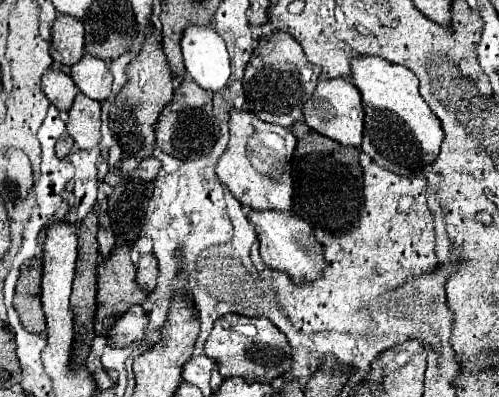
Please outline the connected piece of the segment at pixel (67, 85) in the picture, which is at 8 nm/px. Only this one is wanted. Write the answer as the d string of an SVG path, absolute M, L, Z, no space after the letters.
M52 66L42 74L42 92L60 112L68 112L78 88L68 74L64 74L58 66Z

